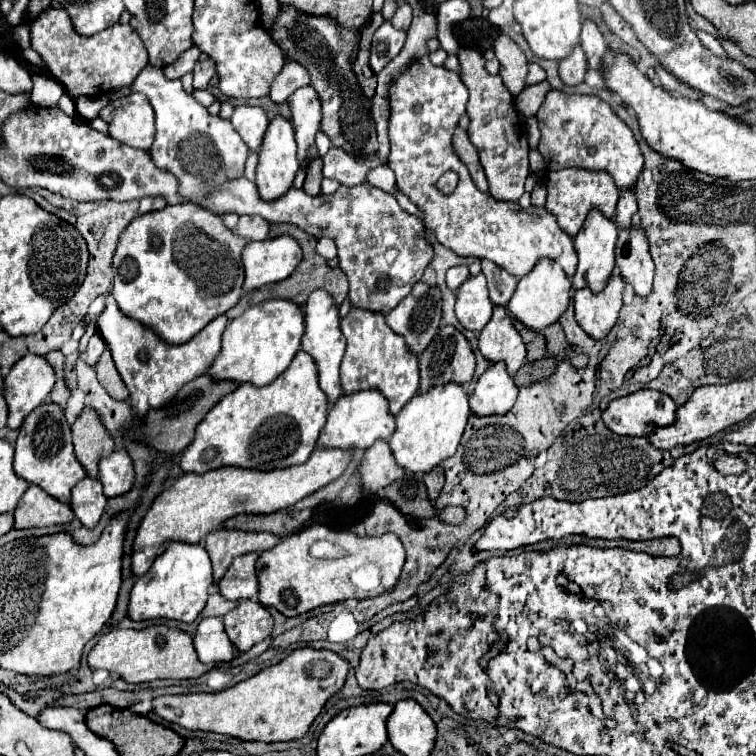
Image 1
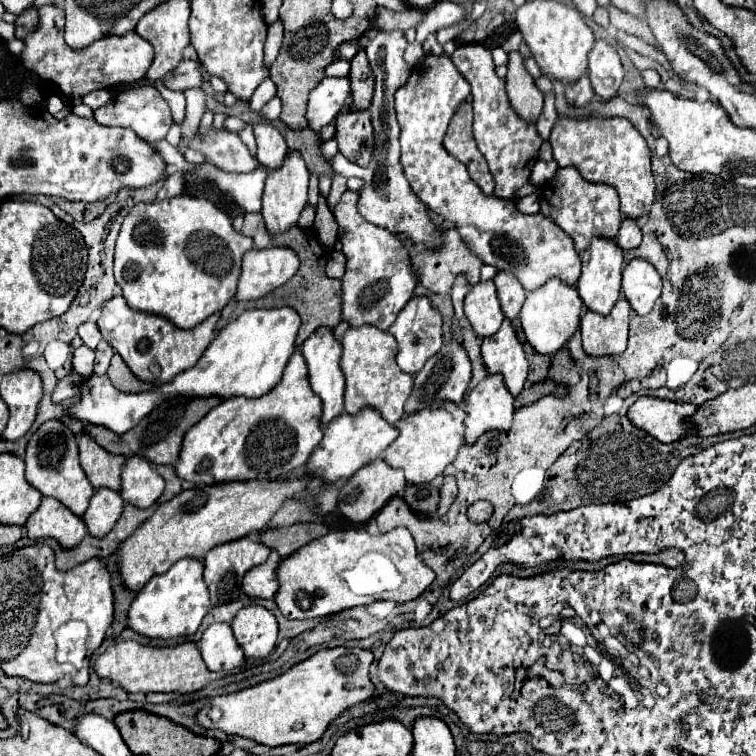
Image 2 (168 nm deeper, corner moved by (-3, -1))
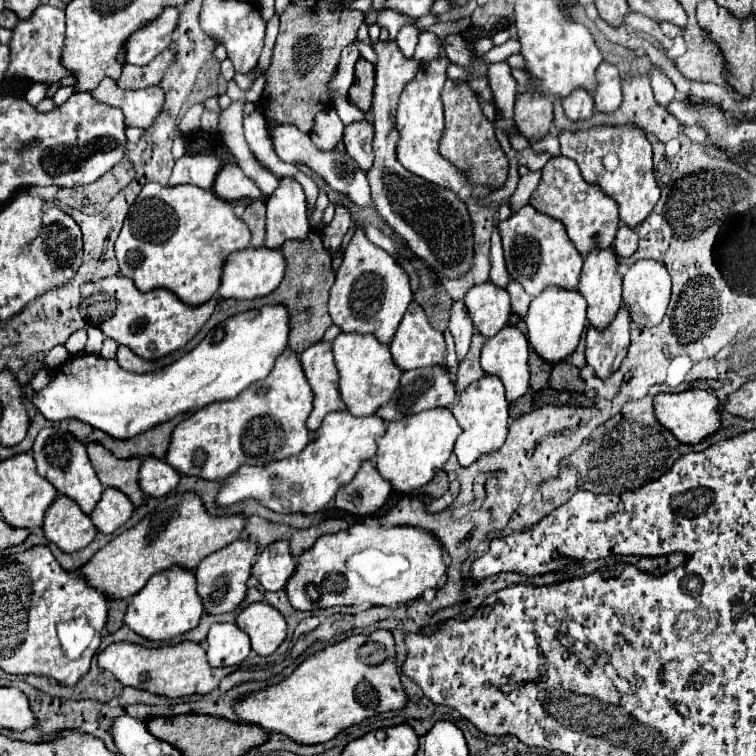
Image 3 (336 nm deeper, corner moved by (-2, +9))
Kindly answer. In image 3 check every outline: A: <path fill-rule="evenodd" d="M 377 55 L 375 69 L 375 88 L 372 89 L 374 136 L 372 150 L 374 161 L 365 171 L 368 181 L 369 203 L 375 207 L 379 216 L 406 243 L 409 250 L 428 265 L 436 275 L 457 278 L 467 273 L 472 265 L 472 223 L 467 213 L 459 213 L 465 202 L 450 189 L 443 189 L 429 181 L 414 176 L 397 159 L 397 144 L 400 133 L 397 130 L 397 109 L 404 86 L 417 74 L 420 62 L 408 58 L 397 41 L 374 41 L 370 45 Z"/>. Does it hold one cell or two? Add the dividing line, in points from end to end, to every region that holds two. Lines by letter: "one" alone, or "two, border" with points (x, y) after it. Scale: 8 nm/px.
A: one

